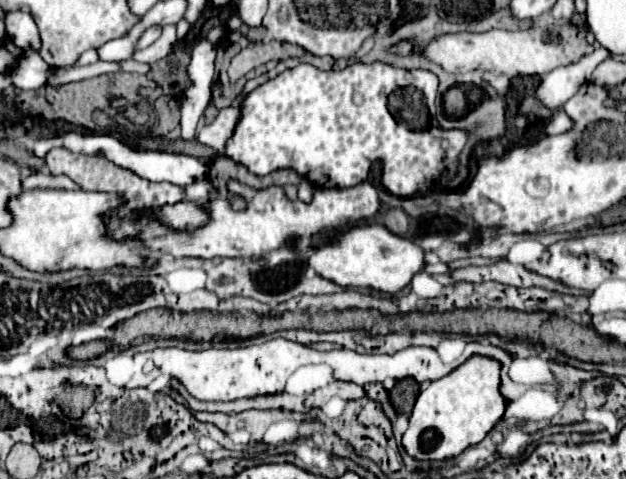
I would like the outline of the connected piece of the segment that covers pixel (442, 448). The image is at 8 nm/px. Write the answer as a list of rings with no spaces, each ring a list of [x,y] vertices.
[[[475,354],[451,374],[431,382],[417,396],[409,428],[403,434],[407,454],[417,460],[445,460],[479,444],[505,414],[507,402],[501,394],[501,362]]]

